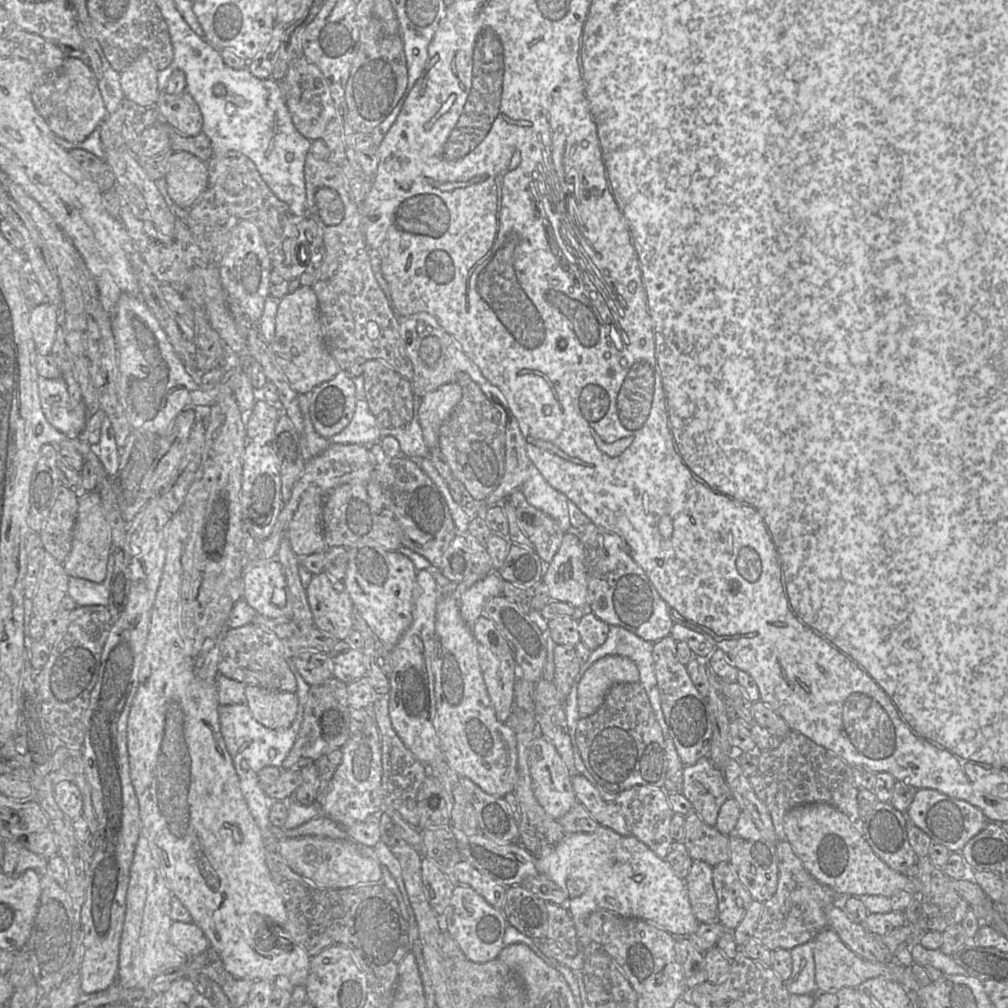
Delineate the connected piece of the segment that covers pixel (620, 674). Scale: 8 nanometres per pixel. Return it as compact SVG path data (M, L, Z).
M610 655L597 660L578 683L580 717L595 713L613 685L639 682L639 678L636 664L627 657Z

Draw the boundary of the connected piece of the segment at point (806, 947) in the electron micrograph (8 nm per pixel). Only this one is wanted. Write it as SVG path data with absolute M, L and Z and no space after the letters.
M814 941L796 946L790 950L793 969L790 978L785 982L790 995L818 995L815 981Z

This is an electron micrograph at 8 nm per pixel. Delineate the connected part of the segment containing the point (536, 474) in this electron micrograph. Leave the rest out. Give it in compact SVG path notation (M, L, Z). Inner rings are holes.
M534 464L528 469L527 479L520 488L527 501L554 518L564 532L572 529L569 521L569 499L552 487Z

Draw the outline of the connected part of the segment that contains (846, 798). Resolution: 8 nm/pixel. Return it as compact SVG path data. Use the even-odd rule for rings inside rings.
M791 731L781 744L772 750L759 751L758 775L766 784L765 799L775 832L780 840L786 840L783 820L785 814L799 805L827 803L845 813L853 827L863 835L864 820L859 814L856 786L852 767L836 754L816 744L805 735Z

